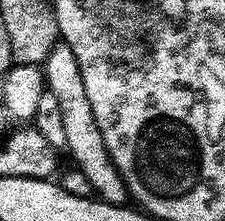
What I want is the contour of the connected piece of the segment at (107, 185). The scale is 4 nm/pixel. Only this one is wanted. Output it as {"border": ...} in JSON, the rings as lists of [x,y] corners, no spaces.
{"border":[[[58,42],[42,64],[46,90],[58,97],[58,106],[62,109],[62,126],[66,128],[66,151],[72,154],[75,170],[86,173],[86,181],[90,181],[93,192],[103,202],[124,205],[130,196],[124,179],[113,165],[112,158],[104,148],[104,138],[94,121],[94,113],[90,109],[90,99],[86,97],[86,87],[82,85],[82,73],[70,45]]]}

